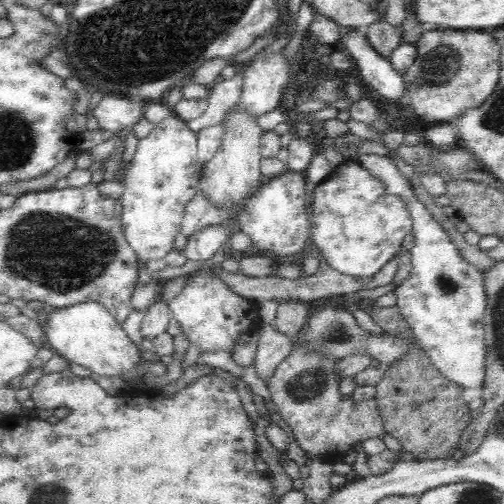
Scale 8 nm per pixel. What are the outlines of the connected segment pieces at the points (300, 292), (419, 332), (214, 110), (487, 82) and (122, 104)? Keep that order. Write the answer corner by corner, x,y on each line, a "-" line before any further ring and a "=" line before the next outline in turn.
322,261
319,269
313,275
303,275
297,279
290,280
278,277
278,275
268,275
265,277
250,277
242,273
228,273
224,270
221,274
225,283
232,289
232,292
251,299
253,302
260,304
263,300
278,298
280,300
297,299
302,302
311,302
334,294
352,294
362,288
362,281
352,278
344,273
339,273
332,267
328,266
326,261
=
358,154
356,162
360,163
372,176
382,181
382,185
388,193
394,194
406,205
411,214
414,233
414,247
411,248
411,268
409,275
396,287
397,307
404,321
412,329
414,339
420,349
428,355
431,364
447,379
458,384
462,389
481,388
484,379
485,354
485,329
483,315
485,314
486,293
482,283
482,271
473,265
466,263
458,249
450,241
448,233
432,217
432,214
424,207
424,203
418,200
411,183
404,179
398,168
389,157
377,154
=
238,67
234,78
230,80
224,79
208,91
207,108
202,116
187,122
187,125
194,132
197,133
202,128
218,124
218,122
224,120
228,112
239,102
243,78
241,68
=
438,29
424,31
416,43
416,60
407,68
403,76
405,84
405,98
410,107
424,122
434,124
434,120
458,118
468,110
476,110
484,105
496,90
501,71
499,43
492,37
492,31
471,30
464,32
461,29
=
118,94
104,96
91,107
100,128
108,132
120,132
127,126
134,126
144,117
141,103
120,97

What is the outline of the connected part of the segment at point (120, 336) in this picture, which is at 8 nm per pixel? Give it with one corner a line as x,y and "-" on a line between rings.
94,300
54,310
47,320
45,342
52,352
64,357
69,365
82,366
93,375
123,379
123,375
141,365
141,350
130,340
111,312

